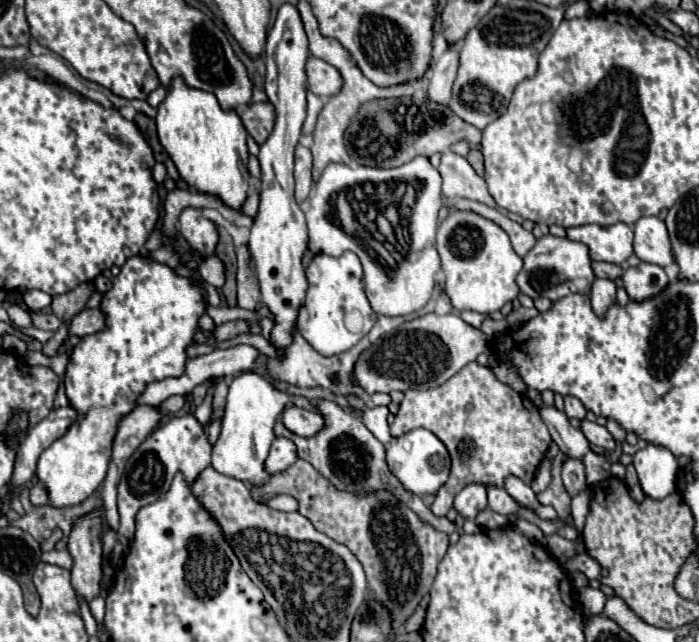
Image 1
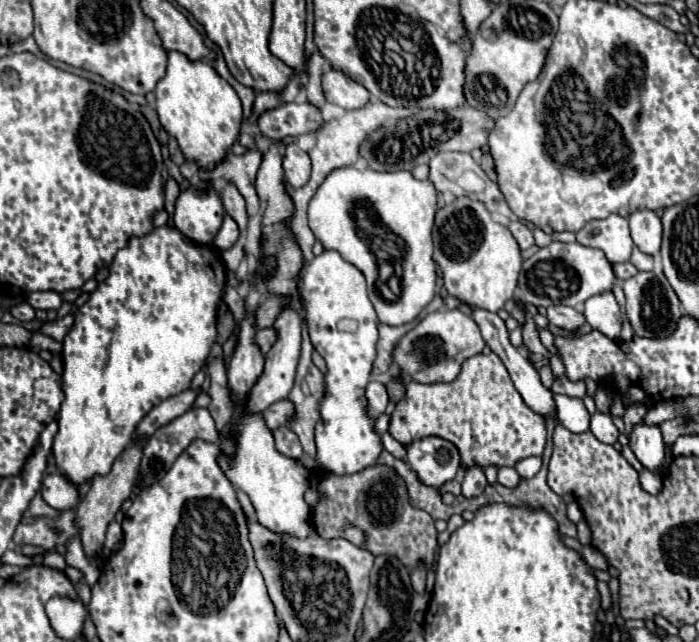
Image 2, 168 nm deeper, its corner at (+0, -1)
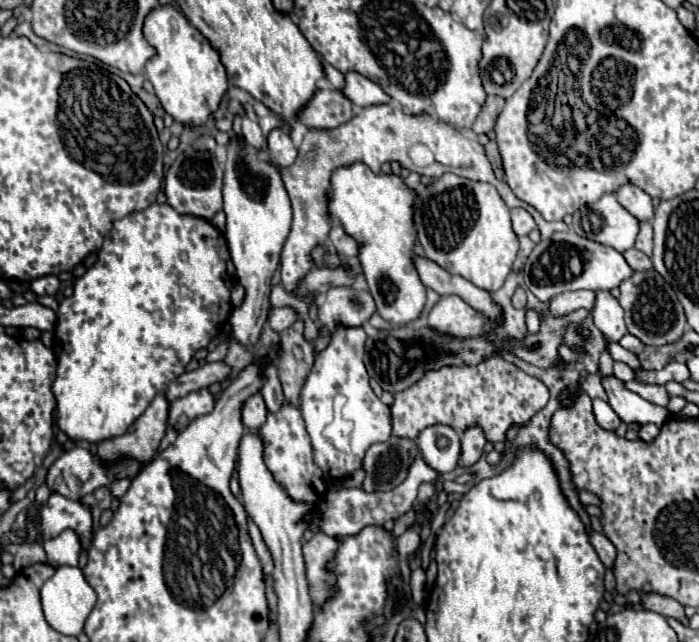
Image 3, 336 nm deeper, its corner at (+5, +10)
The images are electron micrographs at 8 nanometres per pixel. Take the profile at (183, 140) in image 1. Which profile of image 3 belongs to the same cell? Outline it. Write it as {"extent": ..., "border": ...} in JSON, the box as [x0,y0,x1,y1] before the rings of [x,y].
{"extent":[143,5,227,125],"border":[[[173,5],[153,7],[145,19],[143,35],[155,49],[155,55],[145,65],[145,73],[163,109],[173,115],[175,121],[203,125],[227,91],[227,73],[217,49],[213,49],[207,37]]]}

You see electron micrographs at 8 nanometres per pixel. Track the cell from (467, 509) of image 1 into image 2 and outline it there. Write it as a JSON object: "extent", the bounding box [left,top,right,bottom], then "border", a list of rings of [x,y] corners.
{"extent":[462,466,486,498],"border":[[[472,466],[466,470],[466,476],[462,480],[462,496],[464,498],[474,498],[474,496],[480,496],[486,488],[486,476],[484,476],[484,470],[480,466]]]}

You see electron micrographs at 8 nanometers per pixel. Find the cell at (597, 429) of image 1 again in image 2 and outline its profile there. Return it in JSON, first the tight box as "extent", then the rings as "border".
{"extent":[590,412,620,444],"border":[[[596,412],[590,418],[590,432],[604,444],[614,444],[618,440],[618,434],[620,434],[616,430],[616,426],[612,424],[610,414],[602,414],[602,412]]]}

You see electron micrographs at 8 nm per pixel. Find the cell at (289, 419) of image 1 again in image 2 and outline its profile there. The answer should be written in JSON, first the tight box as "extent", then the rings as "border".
{"extent":[264,400,294,430],"border":[[[278,400],[278,404],[272,404],[264,412],[266,426],[270,430],[280,428],[282,424],[288,424],[290,422],[290,416],[294,416],[294,404],[290,404],[290,400]]]}

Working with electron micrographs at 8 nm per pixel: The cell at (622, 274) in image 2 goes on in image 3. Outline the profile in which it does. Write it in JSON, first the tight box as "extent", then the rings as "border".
{"extent":[623,249,653,271],"border":[[[629,249],[629,251],[623,253],[623,257],[627,259],[627,263],[629,263],[635,271],[653,269],[653,261],[651,261],[651,257],[647,257],[645,253],[641,253],[639,249]]]}

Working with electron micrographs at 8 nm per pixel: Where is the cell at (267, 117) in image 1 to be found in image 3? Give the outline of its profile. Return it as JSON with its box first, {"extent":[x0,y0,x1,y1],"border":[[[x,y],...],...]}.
{"extent":[299,78,353,129],"border":[[[327,78],[317,82],[317,93],[311,103],[301,111],[299,119],[307,127],[317,129],[335,129],[353,117],[353,103],[336,90]]]}

